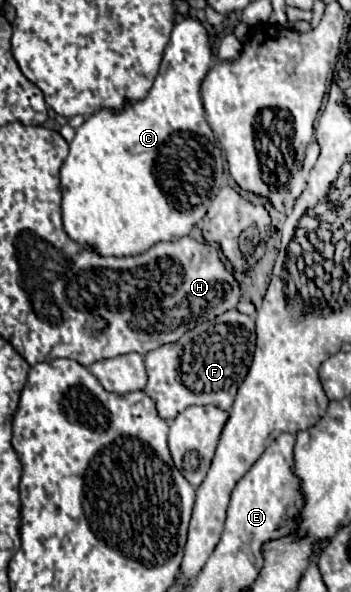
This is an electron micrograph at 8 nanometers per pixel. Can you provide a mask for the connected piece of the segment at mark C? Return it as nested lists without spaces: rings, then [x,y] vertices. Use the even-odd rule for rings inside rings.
[[[186,16],[180,24],[174,26],[174,30],[170,34],[170,40],[168,40],[166,50],[164,50],[160,72],[158,72],[152,88],[148,90],[148,94],[142,100],[138,100],[138,102],[126,100],[124,102],[124,108],[120,112],[114,112],[110,108],[102,108],[100,112],[96,112],[90,118],[86,118],[84,124],[76,130],[76,136],[70,142],[70,154],[68,154],[68,158],[66,158],[66,162],[64,162],[62,170],[60,170],[62,222],[64,222],[66,234],[72,240],[76,240],[78,244],[90,244],[90,246],[94,246],[94,250],[100,252],[102,256],[136,256],[140,252],[146,252],[152,244],[156,244],[160,240],[174,240],[174,238],[180,238],[180,236],[190,234],[190,230],[194,228],[194,224],[204,218],[210,202],[214,200],[214,196],[220,190],[222,180],[224,180],[222,152],[216,146],[216,138],[214,138],[212,128],[204,120],[204,106],[202,106],[202,100],[200,100],[200,80],[204,80],[204,76],[206,76],[206,72],[208,72],[210,66],[212,66],[210,36],[208,36],[206,28],[198,20]]]

